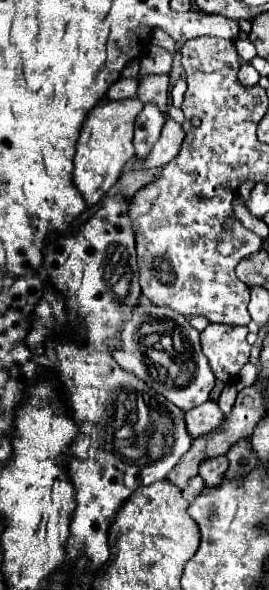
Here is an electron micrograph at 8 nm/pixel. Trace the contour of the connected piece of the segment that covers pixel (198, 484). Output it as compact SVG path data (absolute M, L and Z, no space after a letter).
M197 475L196 477L192 478L186 489L183 491L183 496L184 498L188 501L191 502L193 499L200 494L204 487L204 481L200 477L200 475Z

